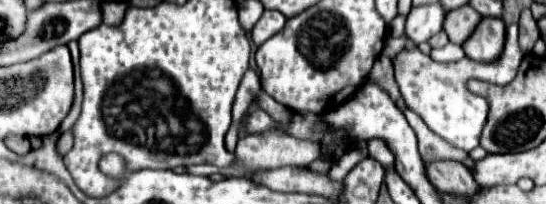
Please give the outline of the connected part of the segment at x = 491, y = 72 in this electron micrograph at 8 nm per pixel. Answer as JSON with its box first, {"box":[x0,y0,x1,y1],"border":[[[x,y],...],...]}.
{"box":[394,25,524,153],"border":[[[508,25],[506,53],[502,53],[502,59],[498,59],[498,63],[478,63],[468,57],[456,63],[438,63],[424,55],[420,49],[404,49],[394,57],[394,73],[406,105],[412,107],[436,135],[446,139],[452,147],[470,153],[474,147],[480,145],[480,135],[486,127],[490,105],[484,97],[470,93],[466,89],[466,81],[480,79],[494,85],[508,85],[516,77],[522,59],[524,51],[518,45],[518,25]]]}

